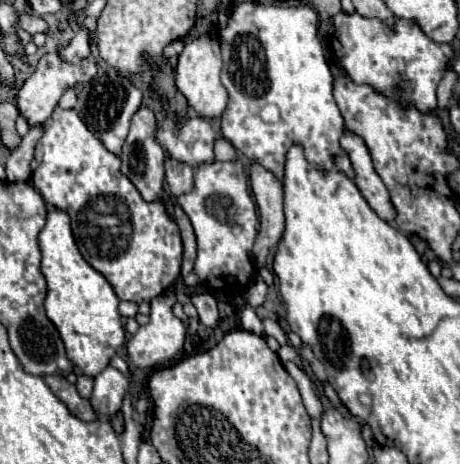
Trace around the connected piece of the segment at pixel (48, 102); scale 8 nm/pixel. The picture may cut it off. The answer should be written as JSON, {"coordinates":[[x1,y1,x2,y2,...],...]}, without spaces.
{"coordinates":[[47,53,39,59,37,67,33,69,31,77,25,79,25,83,19,87,19,95,17,95,17,107,19,107,19,115,27,119,29,127,41,125,57,107,59,97,73,87,79,81,89,81,93,77,93,65,87,65,87,61,83,61,83,65,69,65,65,63,59,53]]}

